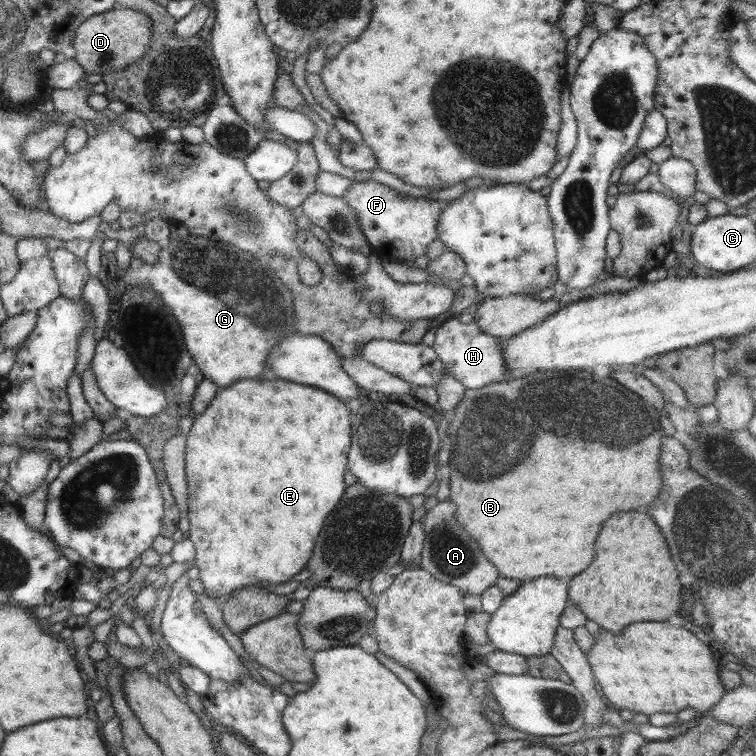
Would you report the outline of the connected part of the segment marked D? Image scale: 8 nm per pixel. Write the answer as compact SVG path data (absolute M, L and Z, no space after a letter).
M115 7L101 14L94 14L83 20L71 38L70 51L77 64L87 74L116 71L135 62L149 49L149 17L123 7Z

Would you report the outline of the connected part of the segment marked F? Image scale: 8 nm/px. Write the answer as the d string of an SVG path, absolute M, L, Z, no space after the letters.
M352 180L341 199L355 211L361 233L371 246L370 255L384 261L407 261L425 254L428 245L438 240L439 201L405 196L389 186L371 180Z

